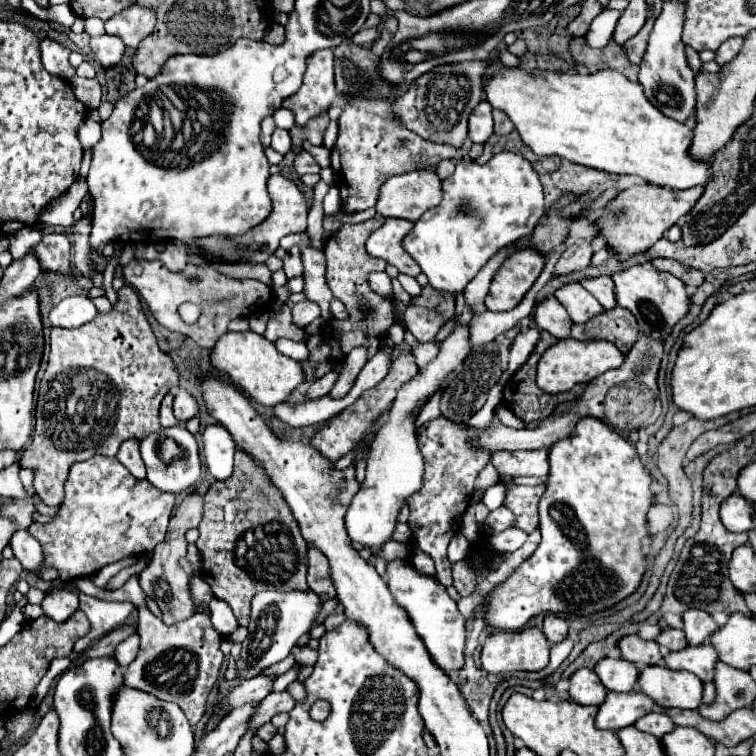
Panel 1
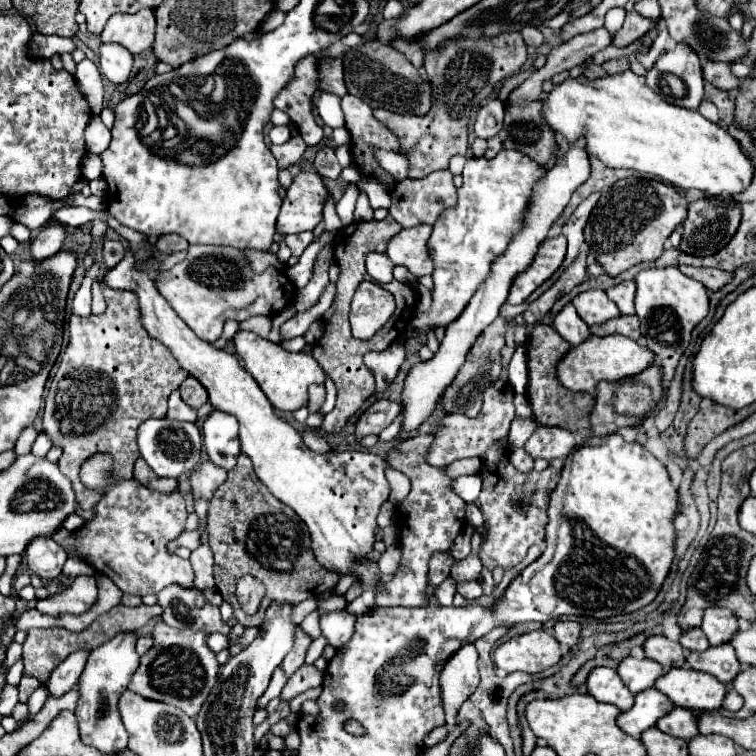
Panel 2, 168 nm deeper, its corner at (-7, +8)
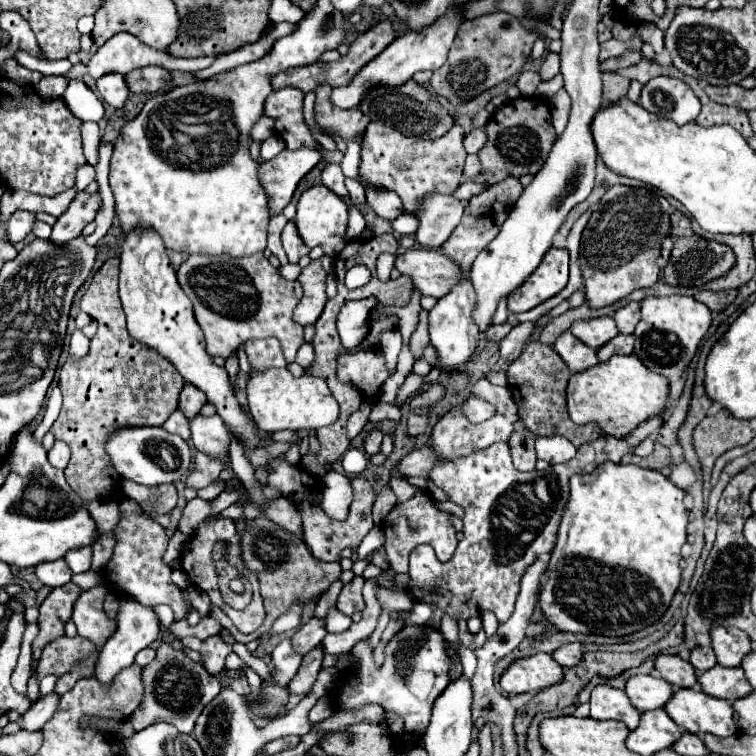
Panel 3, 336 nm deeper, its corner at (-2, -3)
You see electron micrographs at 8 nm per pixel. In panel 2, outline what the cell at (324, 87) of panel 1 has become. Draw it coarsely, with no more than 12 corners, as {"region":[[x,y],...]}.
{"region":[[313,54],[297,64],[291,84],[275,98],[301,138],[313,146],[323,138],[311,112],[319,88]]}

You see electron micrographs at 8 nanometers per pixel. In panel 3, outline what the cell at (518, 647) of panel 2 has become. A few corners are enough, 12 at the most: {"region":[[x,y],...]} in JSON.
{"region":[[536,653],[508,667],[506,693],[542,691],[564,679],[552,655]]}

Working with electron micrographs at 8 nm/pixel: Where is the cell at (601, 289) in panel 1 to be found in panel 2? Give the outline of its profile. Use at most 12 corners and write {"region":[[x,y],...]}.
{"region":[[625,280],[605,290],[621,314],[635,314],[635,282]]}

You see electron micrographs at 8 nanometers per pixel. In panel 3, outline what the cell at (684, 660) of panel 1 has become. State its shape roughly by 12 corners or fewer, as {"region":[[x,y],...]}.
{"region":[[740,667],[698,675],[704,693],[726,701],[754,691]]}

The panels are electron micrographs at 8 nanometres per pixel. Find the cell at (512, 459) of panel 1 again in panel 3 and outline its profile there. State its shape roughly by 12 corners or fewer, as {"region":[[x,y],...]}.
{"region":[[538,437],[538,459],[566,463],[576,457],[576,447],[562,439]]}

